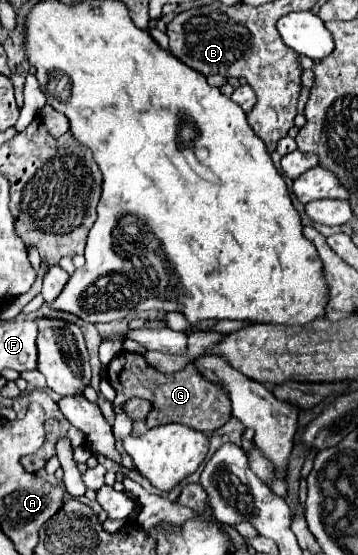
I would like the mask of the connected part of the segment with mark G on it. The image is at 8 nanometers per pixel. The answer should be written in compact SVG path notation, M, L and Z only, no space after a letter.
M120 352L108 366L108 380L112 388L116 390L116 404L124 404L130 398L138 396L152 404L150 414L146 416L146 426L156 428L170 422L186 424L198 432L214 432L222 428L230 420L230 396L220 386L214 386L208 382L200 372L196 372L196 366L190 364L186 370L180 370L178 374L158 374L156 370L146 368L146 360L142 354L128 354Z

